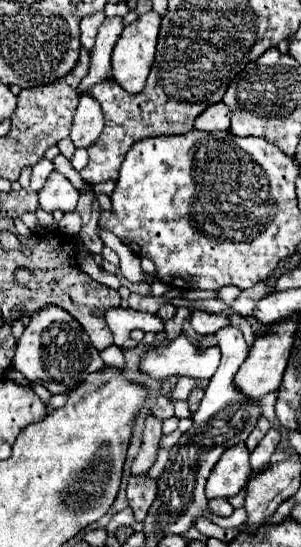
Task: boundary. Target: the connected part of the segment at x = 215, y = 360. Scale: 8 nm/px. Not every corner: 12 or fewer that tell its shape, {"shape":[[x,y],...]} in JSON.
{"shape":[[185,336],[149,350],[139,368],[171,374],[211,378],[217,346],[199,350]]}

